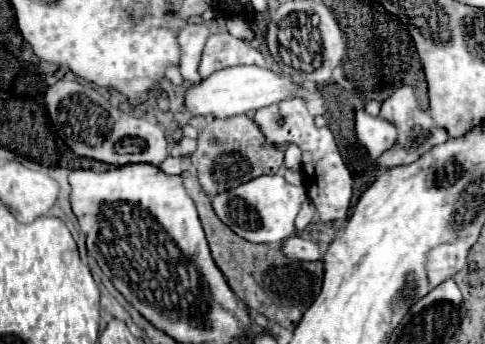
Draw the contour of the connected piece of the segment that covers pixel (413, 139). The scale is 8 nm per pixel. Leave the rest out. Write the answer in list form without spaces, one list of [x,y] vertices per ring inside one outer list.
[[[402,85],[400,89],[396,89],[384,103],[382,103],[382,109],[380,109],[380,117],[384,119],[390,119],[398,125],[398,141],[396,145],[386,151],[378,161],[376,161],[376,167],[382,169],[382,167],[398,167],[398,165],[406,165],[406,163],[412,163],[416,161],[418,157],[422,157],[426,151],[430,151],[434,145],[436,145],[436,135],[434,131],[443,131],[443,139],[440,142],[444,142],[448,139],[448,134],[444,129],[438,129],[434,119],[422,111],[418,107],[418,101],[416,101],[416,93],[414,93],[414,87],[410,85]]]

